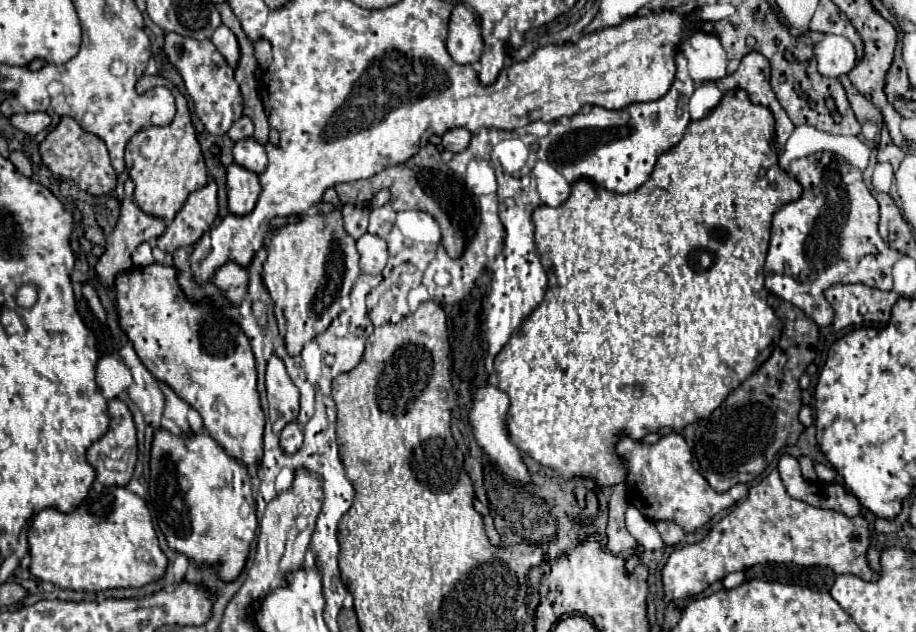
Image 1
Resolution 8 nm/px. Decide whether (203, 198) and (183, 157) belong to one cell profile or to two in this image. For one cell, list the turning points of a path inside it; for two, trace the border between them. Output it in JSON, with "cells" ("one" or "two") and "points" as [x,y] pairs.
{"cells":"two","points":[[168,223],[172,222],[176,213],[182,209],[188,195],[204,187],[210,179]]}

